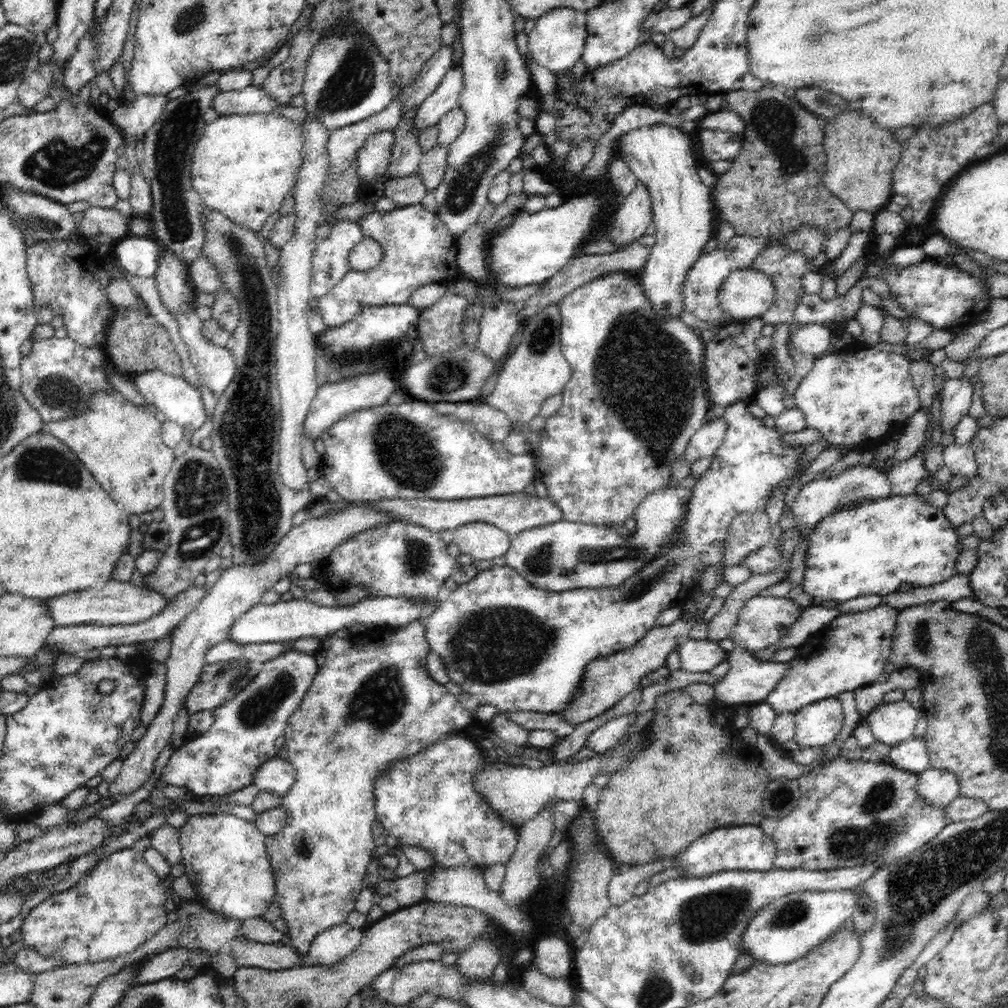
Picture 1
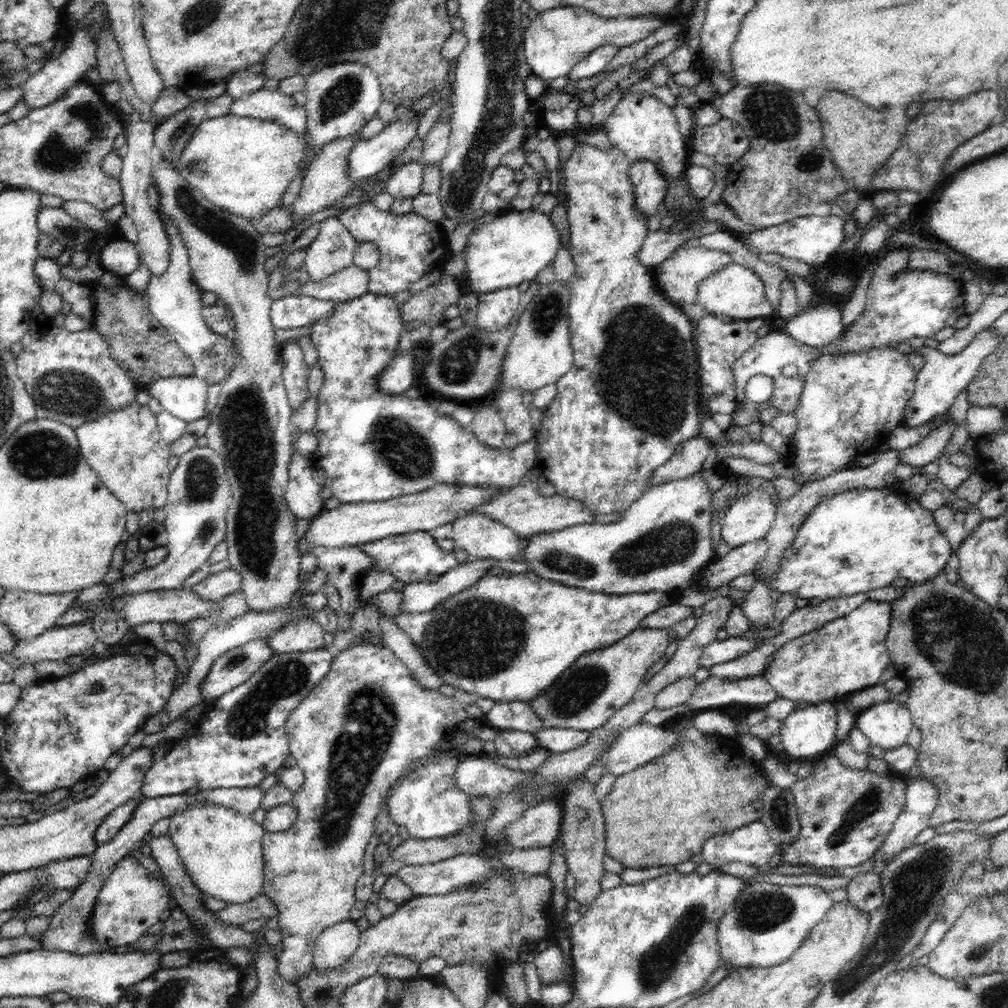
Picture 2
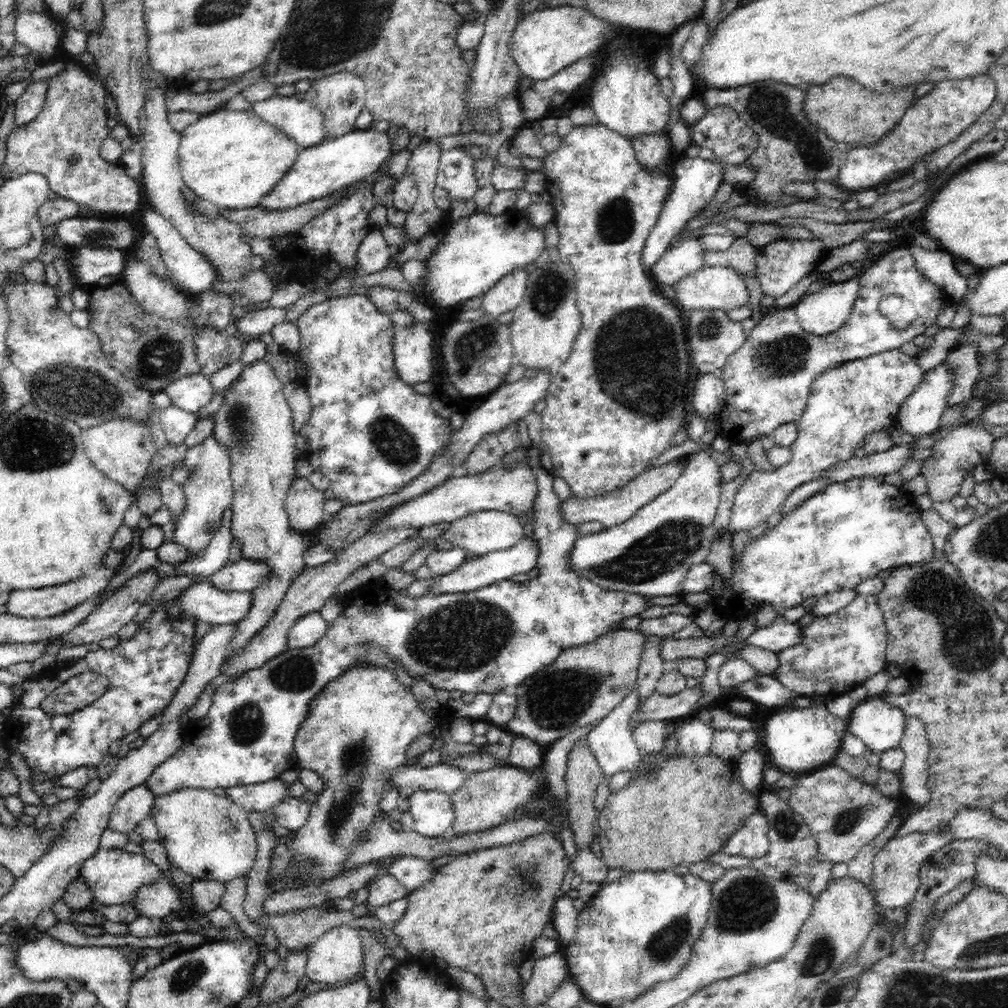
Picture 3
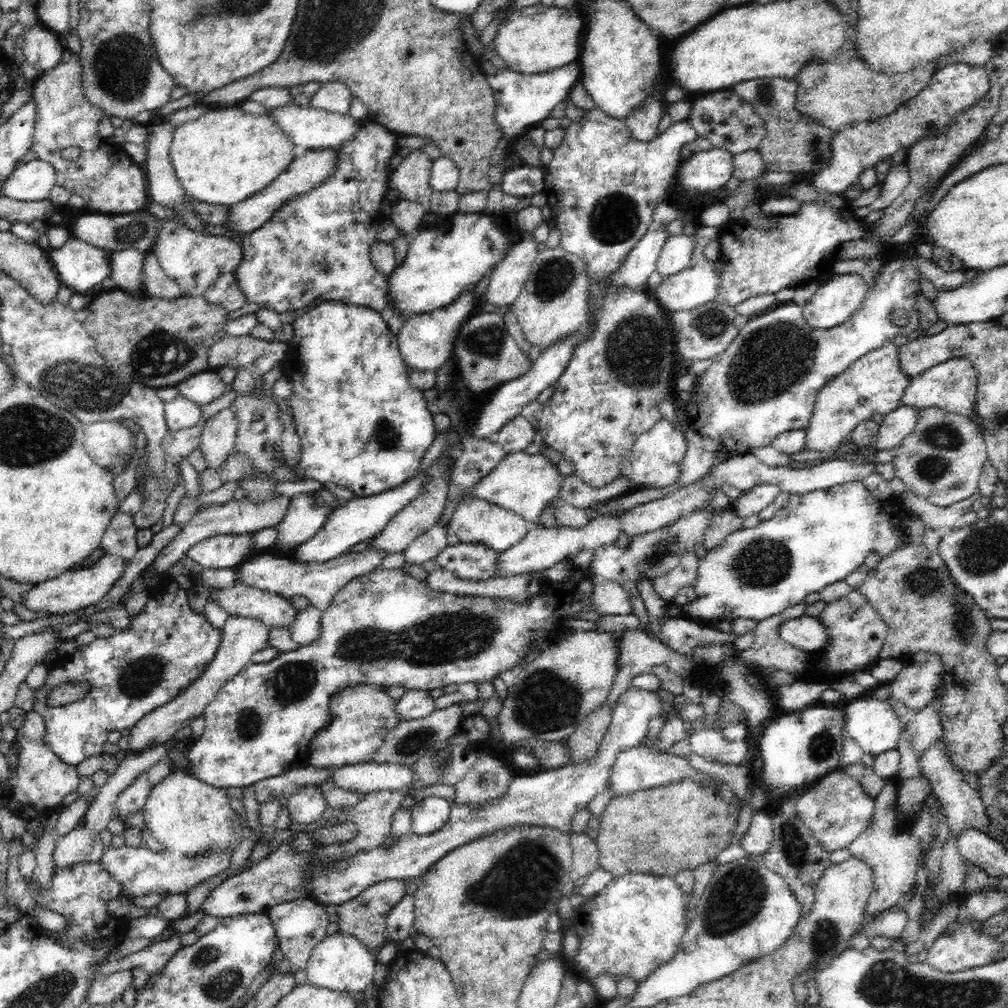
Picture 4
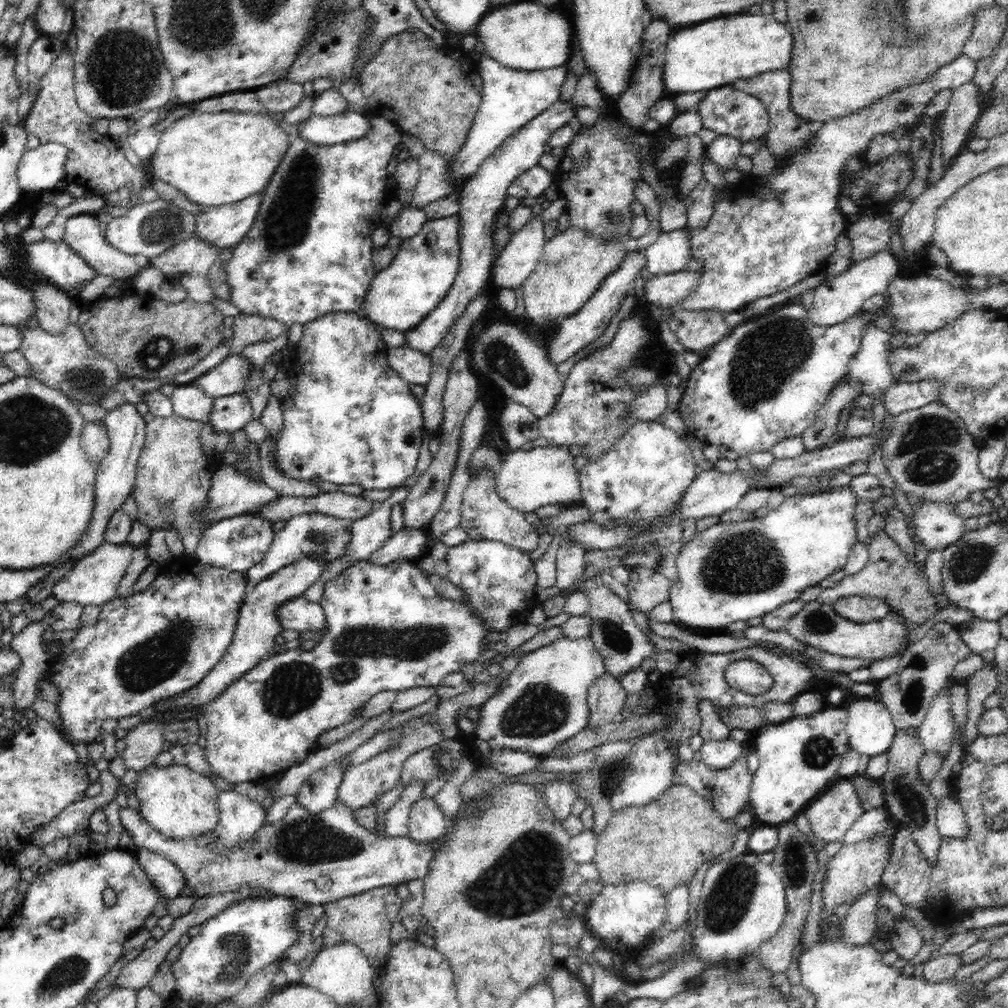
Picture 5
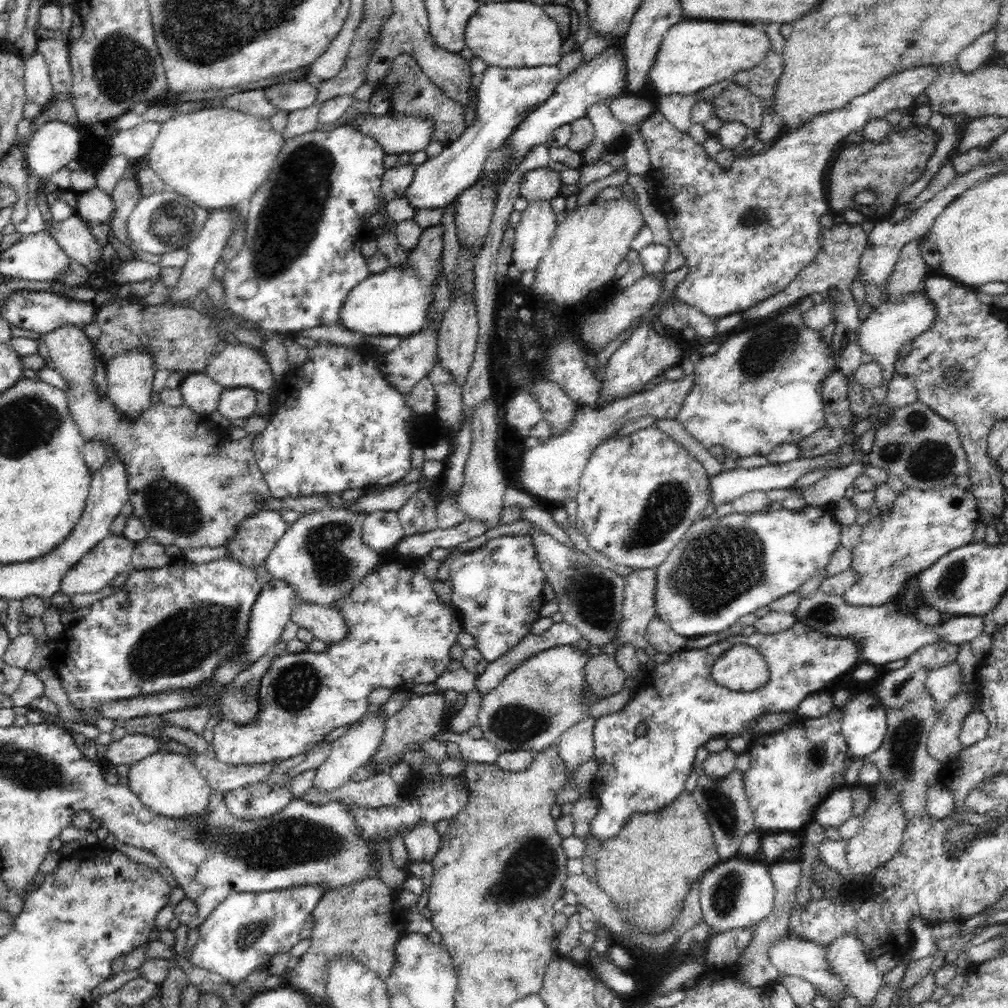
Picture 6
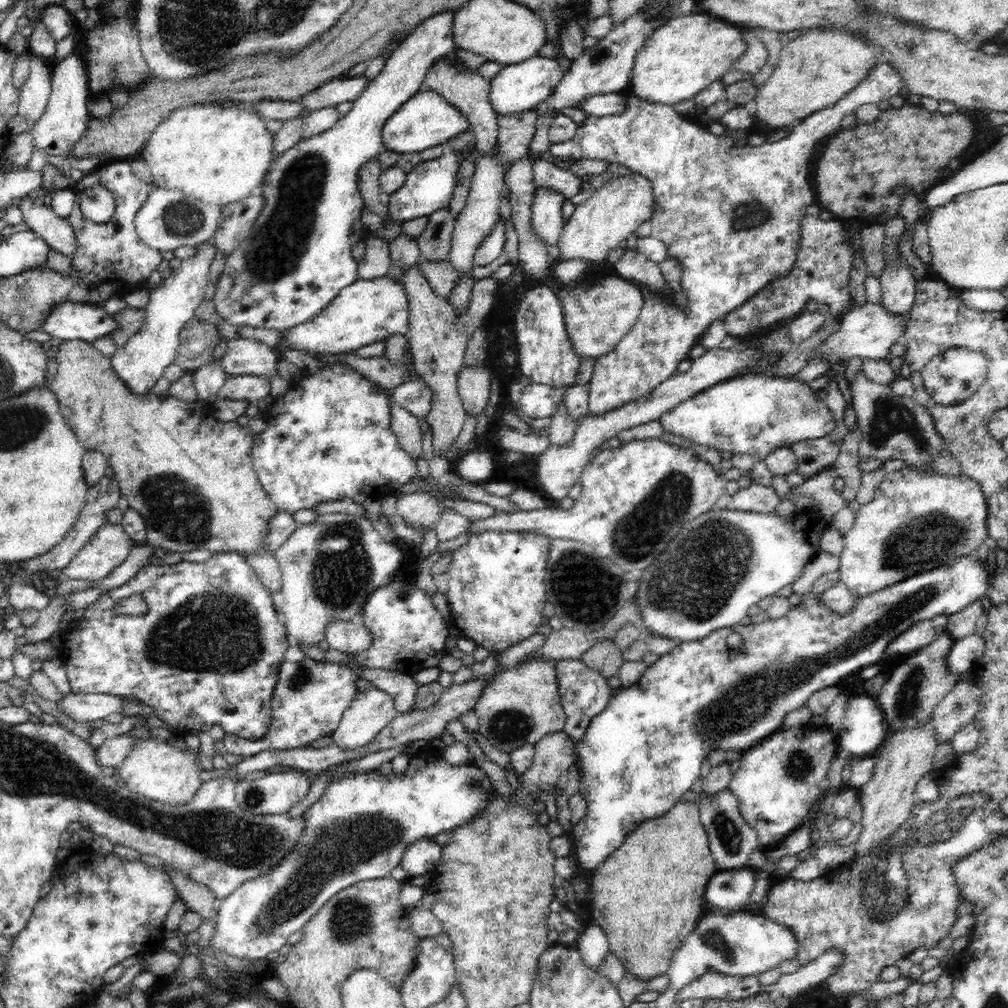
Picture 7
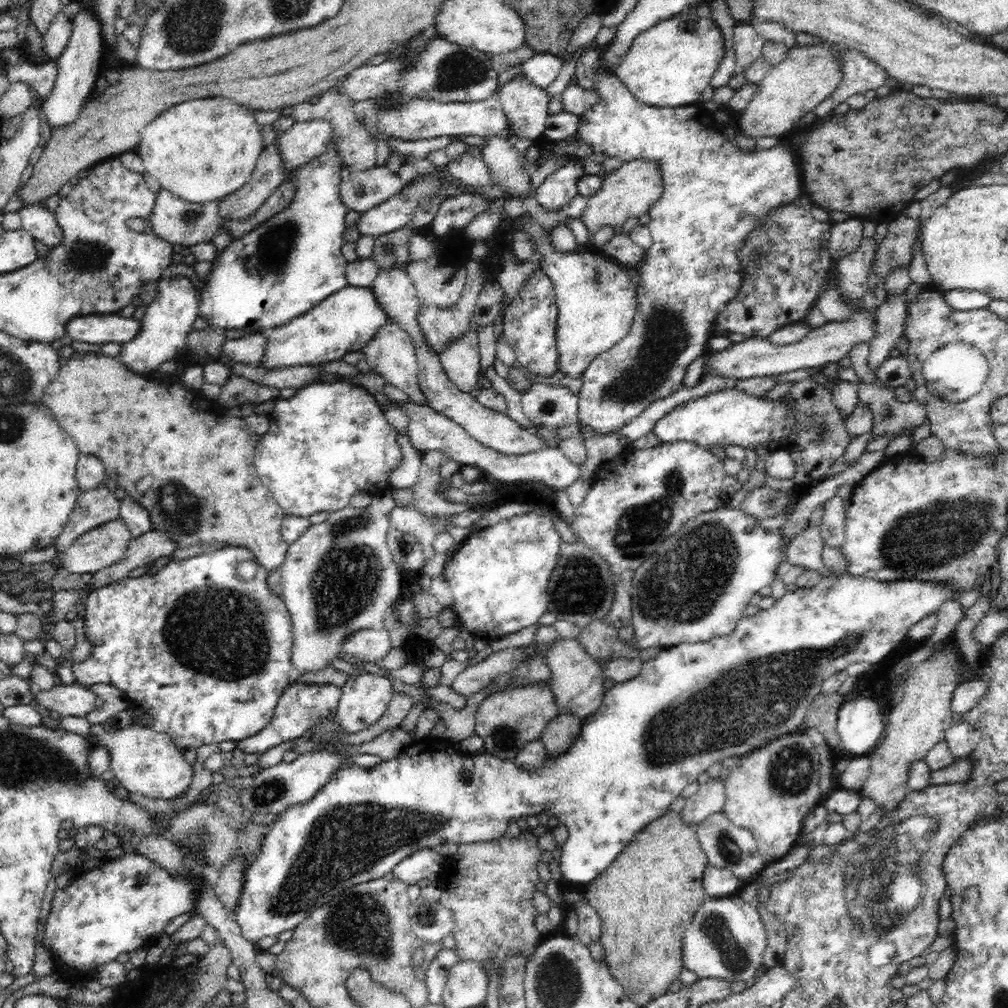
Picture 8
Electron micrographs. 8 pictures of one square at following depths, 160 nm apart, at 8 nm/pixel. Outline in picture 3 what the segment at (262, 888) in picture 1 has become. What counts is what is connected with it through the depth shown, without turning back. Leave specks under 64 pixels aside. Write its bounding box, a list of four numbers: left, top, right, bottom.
[152,788,258,882]

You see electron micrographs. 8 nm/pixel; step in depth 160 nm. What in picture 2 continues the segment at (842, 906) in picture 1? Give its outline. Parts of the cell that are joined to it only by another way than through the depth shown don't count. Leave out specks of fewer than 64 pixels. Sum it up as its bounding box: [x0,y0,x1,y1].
[716,881,835,972]

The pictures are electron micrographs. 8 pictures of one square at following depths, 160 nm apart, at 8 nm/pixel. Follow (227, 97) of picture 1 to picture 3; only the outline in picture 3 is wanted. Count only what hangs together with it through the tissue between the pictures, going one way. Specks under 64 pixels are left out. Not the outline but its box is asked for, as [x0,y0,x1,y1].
[251,96,324,149]

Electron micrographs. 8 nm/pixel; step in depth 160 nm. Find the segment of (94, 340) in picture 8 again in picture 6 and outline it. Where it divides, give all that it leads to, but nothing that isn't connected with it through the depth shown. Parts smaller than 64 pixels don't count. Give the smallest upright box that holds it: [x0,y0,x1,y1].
[2,289,98,336]

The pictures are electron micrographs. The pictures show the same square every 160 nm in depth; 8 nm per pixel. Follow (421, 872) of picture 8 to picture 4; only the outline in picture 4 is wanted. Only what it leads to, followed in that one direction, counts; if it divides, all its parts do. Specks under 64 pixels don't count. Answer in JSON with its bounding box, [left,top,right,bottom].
[411,796,452,836]

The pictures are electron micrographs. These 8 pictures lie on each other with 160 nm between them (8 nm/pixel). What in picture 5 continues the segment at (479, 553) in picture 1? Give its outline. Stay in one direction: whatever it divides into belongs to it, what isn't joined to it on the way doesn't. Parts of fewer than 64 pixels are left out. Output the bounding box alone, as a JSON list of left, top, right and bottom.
[459,463,539,552]

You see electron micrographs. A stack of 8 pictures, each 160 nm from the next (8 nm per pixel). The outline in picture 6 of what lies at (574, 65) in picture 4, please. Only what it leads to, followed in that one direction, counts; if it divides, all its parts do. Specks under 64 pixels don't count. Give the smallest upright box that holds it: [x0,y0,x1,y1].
[406,65,562,210]

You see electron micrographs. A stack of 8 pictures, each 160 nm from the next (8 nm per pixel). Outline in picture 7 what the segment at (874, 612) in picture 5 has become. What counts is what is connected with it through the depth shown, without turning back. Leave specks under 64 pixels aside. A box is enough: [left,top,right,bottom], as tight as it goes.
[839,467,988,596]

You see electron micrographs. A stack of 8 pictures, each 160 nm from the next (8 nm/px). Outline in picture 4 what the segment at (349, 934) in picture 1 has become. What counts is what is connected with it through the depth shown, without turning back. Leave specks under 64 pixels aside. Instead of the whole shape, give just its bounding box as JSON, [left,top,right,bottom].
[306,933,377,996]

